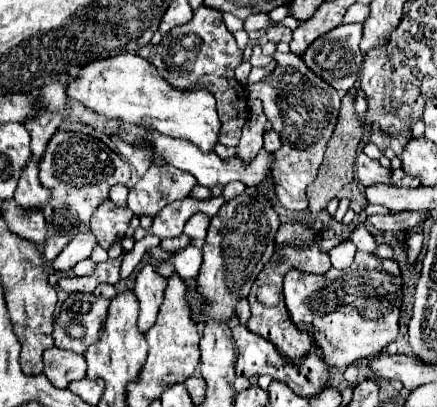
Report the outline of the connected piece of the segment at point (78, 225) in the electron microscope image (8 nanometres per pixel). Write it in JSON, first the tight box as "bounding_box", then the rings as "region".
{"bounding_box":[34,130,130,260],"region":[[[58,130],[50,138],[44,154],[38,160],[34,158],[34,162],[40,170],[40,182],[52,190],[52,206],[44,210],[48,224],[48,244],[44,244],[42,254],[46,260],[54,260],[72,240],[72,236],[90,230],[90,216],[102,202],[108,200],[110,188],[130,180],[130,166],[100,138],[64,130]]]}

